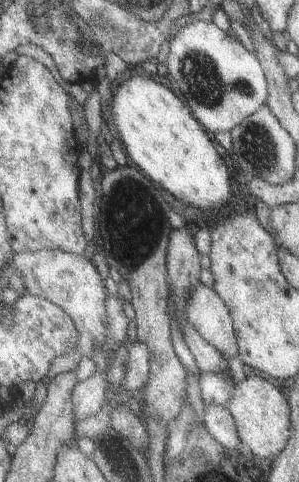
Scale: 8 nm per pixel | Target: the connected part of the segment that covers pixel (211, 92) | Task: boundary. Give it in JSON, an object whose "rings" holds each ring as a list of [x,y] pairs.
{"rings":[[[196,19],[184,27],[180,27],[174,38],[171,38],[169,47],[170,50],[165,61],[168,67],[168,76],[174,78],[174,86],[178,87],[183,100],[186,101],[190,110],[193,110],[198,122],[201,122],[202,126],[206,126],[209,134],[216,131],[231,131],[266,102],[267,80],[256,55],[252,51],[248,51],[234,37],[218,28],[212,21]]]}

